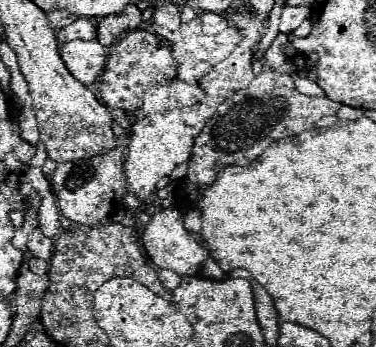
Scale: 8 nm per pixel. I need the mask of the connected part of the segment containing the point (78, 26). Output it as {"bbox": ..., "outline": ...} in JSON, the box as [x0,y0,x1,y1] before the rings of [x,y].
{"bbox":[59,18,95,42],"outline":[[[77,18],[69,26],[59,30],[59,40],[61,42],[69,42],[69,40],[75,40],[75,38],[79,38],[79,40],[95,38],[95,26],[93,26],[93,34],[91,34],[91,20]]]}

